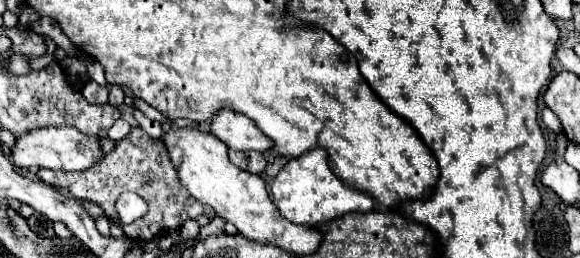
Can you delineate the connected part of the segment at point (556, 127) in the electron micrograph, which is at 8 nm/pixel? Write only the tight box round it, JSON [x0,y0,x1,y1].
[542,107,562,133]

